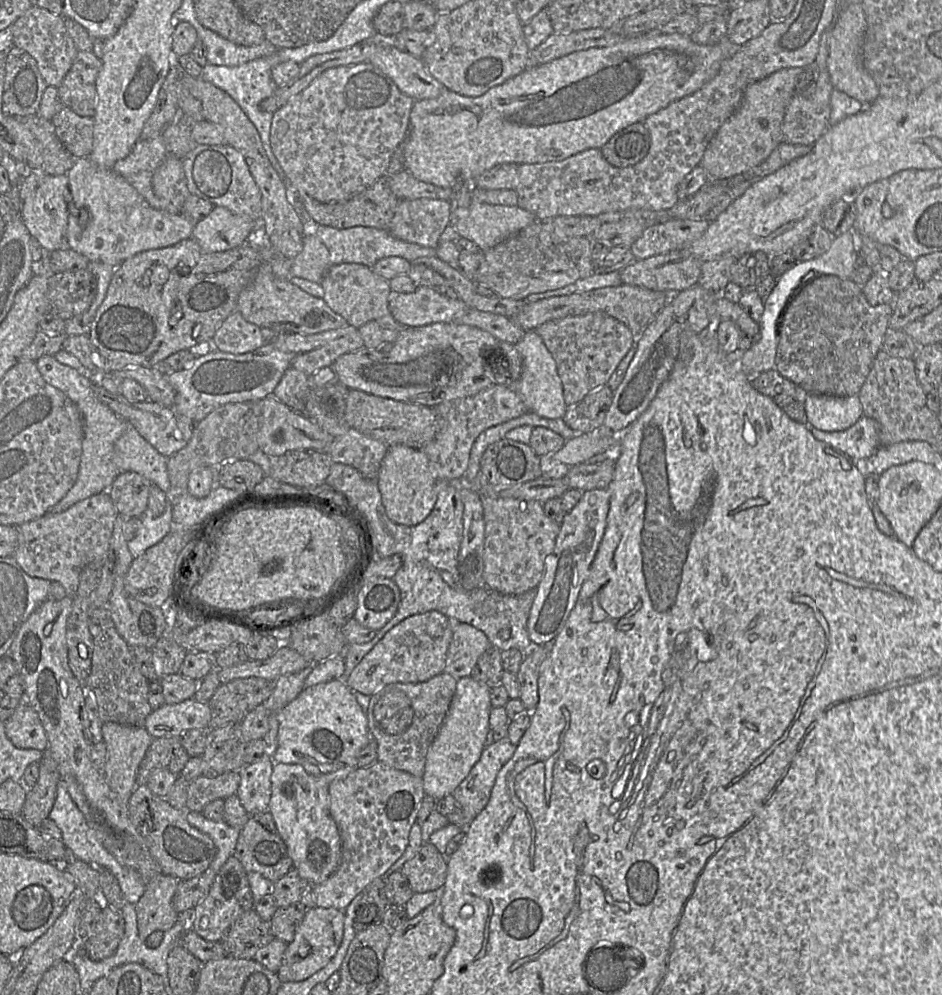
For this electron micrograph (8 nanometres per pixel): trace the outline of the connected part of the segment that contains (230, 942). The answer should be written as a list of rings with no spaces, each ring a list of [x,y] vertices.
[[[253,908],[234,920],[221,943],[226,956],[254,959],[257,951],[273,939],[269,922],[262,919]]]

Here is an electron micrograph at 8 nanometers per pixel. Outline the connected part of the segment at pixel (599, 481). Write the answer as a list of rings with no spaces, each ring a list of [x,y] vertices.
[[[609,457],[600,464],[588,462],[570,466],[562,480],[569,489],[588,491],[594,489],[607,489],[613,479],[615,458]]]

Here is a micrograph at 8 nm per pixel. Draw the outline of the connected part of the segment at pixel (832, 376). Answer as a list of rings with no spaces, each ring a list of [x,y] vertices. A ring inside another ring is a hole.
[[[835,275],[818,276],[802,290],[778,320],[775,369],[809,394],[858,396],[877,354],[882,350],[893,311],[894,303],[871,306],[862,287],[851,279],[841,279]]]

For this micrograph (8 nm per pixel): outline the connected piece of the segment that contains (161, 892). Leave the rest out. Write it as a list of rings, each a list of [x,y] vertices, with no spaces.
[[[163,873],[148,880],[144,894],[135,904],[139,937],[145,941],[154,931],[172,928],[179,914],[172,905],[172,899],[180,880]]]

